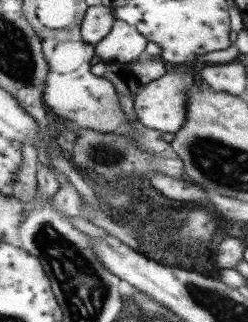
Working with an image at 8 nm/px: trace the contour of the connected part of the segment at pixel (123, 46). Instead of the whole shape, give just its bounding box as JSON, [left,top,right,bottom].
[94,19,147,64]

